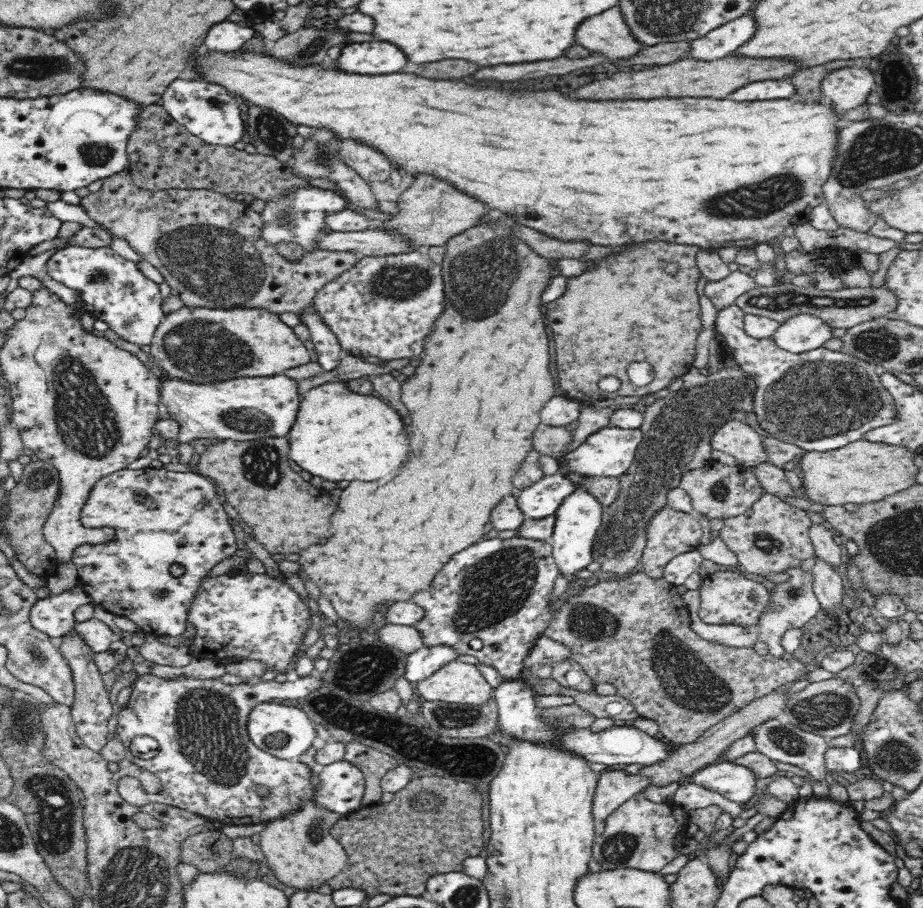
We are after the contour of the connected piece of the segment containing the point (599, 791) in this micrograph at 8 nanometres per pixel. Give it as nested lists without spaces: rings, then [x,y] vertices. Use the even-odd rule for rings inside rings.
[[[622,770],[599,773],[591,808],[594,821],[605,822],[619,806],[648,787],[652,787],[652,779],[644,775],[628,777]]]

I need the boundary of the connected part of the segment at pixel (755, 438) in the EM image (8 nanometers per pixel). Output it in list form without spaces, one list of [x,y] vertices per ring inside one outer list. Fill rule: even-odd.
[[[740,417],[723,422],[711,436],[711,448],[734,456],[738,465],[751,467],[767,461],[761,436]]]

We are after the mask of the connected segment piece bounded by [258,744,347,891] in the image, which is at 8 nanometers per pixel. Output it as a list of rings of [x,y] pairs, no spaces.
[[[310,746],[298,761],[309,768],[310,794],[297,808],[298,811],[284,814],[280,818],[268,821],[267,827],[259,833],[259,847],[266,855],[269,870],[277,876],[278,880],[288,886],[294,886],[300,890],[315,890],[320,884],[324,884],[334,878],[346,865],[346,850],[342,844],[330,835],[330,830],[337,824],[341,814],[326,811],[320,808],[316,801],[316,788],[320,784],[320,772],[323,766],[317,761],[320,751],[318,746]]]

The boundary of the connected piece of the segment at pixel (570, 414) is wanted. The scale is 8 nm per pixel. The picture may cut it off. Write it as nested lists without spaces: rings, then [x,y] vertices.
[[[563,395],[553,396],[540,409],[542,424],[569,428],[579,413],[580,402]]]

